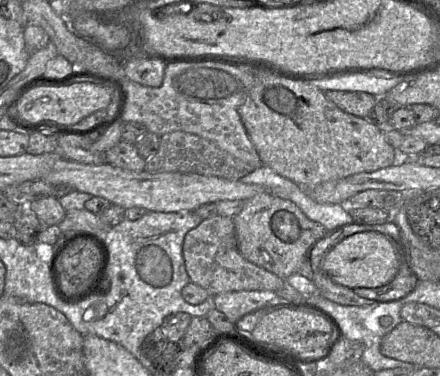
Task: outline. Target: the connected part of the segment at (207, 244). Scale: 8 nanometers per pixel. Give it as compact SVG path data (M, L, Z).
M216 214L204 219L185 235L182 253L191 282L215 296L235 291L271 291L282 288L283 279L248 261L240 252L235 234L234 219Z

